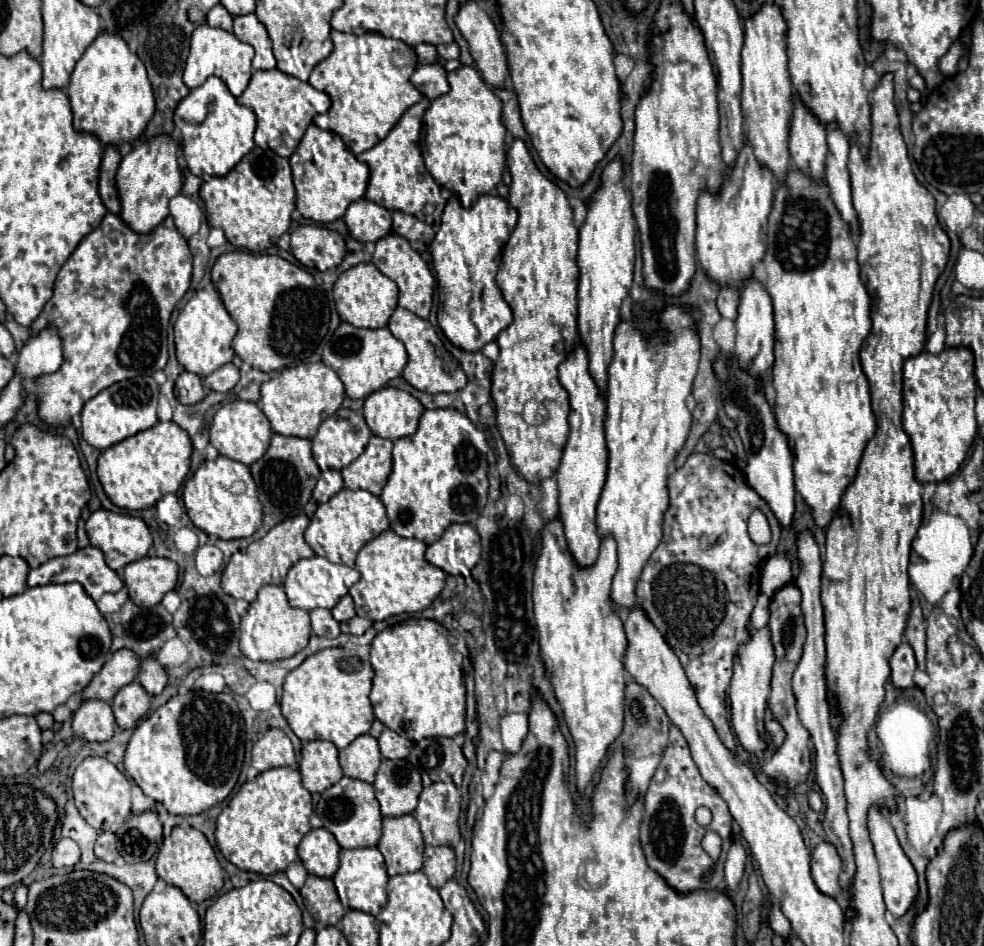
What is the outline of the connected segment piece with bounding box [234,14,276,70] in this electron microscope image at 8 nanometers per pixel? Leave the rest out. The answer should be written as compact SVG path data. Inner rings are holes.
M256 14L236 16L234 18L234 36L240 42L246 42L256 50L256 56L252 60L254 70L274 70L276 68L276 60L272 54L272 42L268 38L264 24L260 24Z

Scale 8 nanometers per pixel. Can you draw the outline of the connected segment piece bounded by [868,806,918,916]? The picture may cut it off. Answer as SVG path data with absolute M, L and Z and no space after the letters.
M872 806L870 812L868 812L868 832L870 832L870 842L874 846L876 860L878 860L878 866L880 866L882 892L884 892L886 908L894 916L902 916L910 908L910 904L912 904L912 900L916 898L916 892L918 892L918 884L916 884L918 876L916 876L916 870L910 864L910 860L906 858L906 854L902 852L902 848L898 844L898 838L894 834L894 828L888 822L886 812L882 812L878 806Z

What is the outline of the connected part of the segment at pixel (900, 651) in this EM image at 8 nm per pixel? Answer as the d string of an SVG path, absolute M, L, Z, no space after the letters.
M902 642L896 648L896 652L894 652L892 660L890 660L890 668L892 668L890 680L892 680L894 688L904 690L904 688L912 688L914 686L912 674L916 670L916 658L914 658L914 652L912 652L908 642Z

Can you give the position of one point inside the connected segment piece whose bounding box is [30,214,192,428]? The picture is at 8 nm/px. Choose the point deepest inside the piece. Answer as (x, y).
(112, 300)

